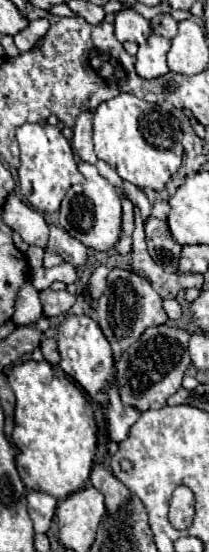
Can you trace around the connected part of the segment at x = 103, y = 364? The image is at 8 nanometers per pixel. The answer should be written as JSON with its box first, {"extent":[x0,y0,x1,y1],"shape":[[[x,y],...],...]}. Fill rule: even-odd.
{"extent":[57,314,141,442],"shape":[[[81,314],[81,316],[67,316],[61,324],[59,324],[59,336],[57,336],[57,346],[59,346],[59,368],[71,376],[91,398],[93,404],[97,404],[101,408],[101,414],[107,422],[107,432],[109,432],[109,440],[113,442],[123,442],[129,436],[131,426],[137,422],[137,418],[141,416],[141,410],[135,406],[127,406],[121,402],[119,398],[119,384],[115,378],[115,362],[113,362],[113,352],[111,346],[105,338],[105,334],[101,332],[99,324]]]}

